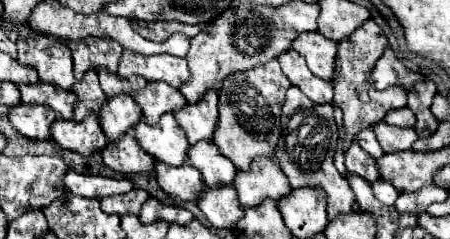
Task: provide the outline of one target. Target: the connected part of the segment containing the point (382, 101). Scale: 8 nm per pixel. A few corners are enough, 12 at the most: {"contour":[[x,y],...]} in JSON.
{"contour":[[373,20],[339,42],[331,84],[351,138],[389,110],[405,88],[367,80],[387,48]]}

